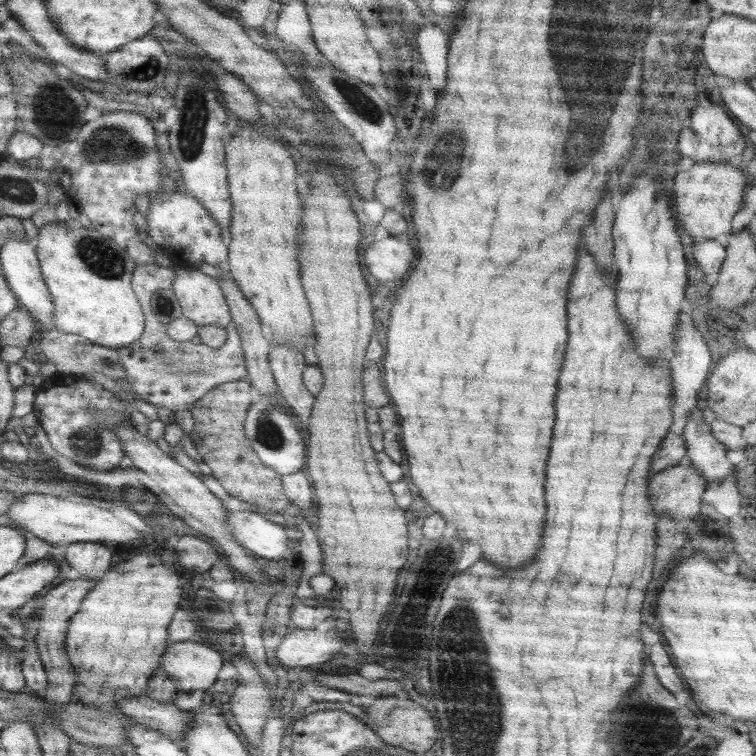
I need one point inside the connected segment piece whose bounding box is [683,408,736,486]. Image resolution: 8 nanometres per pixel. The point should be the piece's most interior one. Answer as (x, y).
(708, 456)

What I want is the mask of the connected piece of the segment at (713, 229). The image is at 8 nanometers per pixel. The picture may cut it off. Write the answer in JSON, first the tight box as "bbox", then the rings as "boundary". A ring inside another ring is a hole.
{"bbox":[672,162,749,242],"boundary":[[[704,162],[690,166],[686,172],[678,172],[672,186],[674,216],[682,228],[682,233],[696,242],[715,240],[732,230],[734,215],[742,206],[744,190],[749,185],[749,176],[728,164]]]}

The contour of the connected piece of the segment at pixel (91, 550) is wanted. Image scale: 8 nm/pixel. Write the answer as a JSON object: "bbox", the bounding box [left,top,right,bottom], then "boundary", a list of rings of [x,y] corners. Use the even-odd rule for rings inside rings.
{"bbox":[64,542,112,579],"boundary":[[[97,542],[70,544],[64,555],[67,565],[75,568],[81,577],[87,579],[102,578],[112,564],[112,552]]]}

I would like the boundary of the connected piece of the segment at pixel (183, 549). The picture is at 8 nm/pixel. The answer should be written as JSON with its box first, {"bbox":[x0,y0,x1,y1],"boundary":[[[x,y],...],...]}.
{"bbox":[176,536,218,572],"boundary":[[[182,536],[176,542],[176,556],[178,556],[178,566],[188,568],[192,572],[207,572],[218,560],[218,550],[214,550],[212,542],[208,540],[202,542],[194,536]]]}

